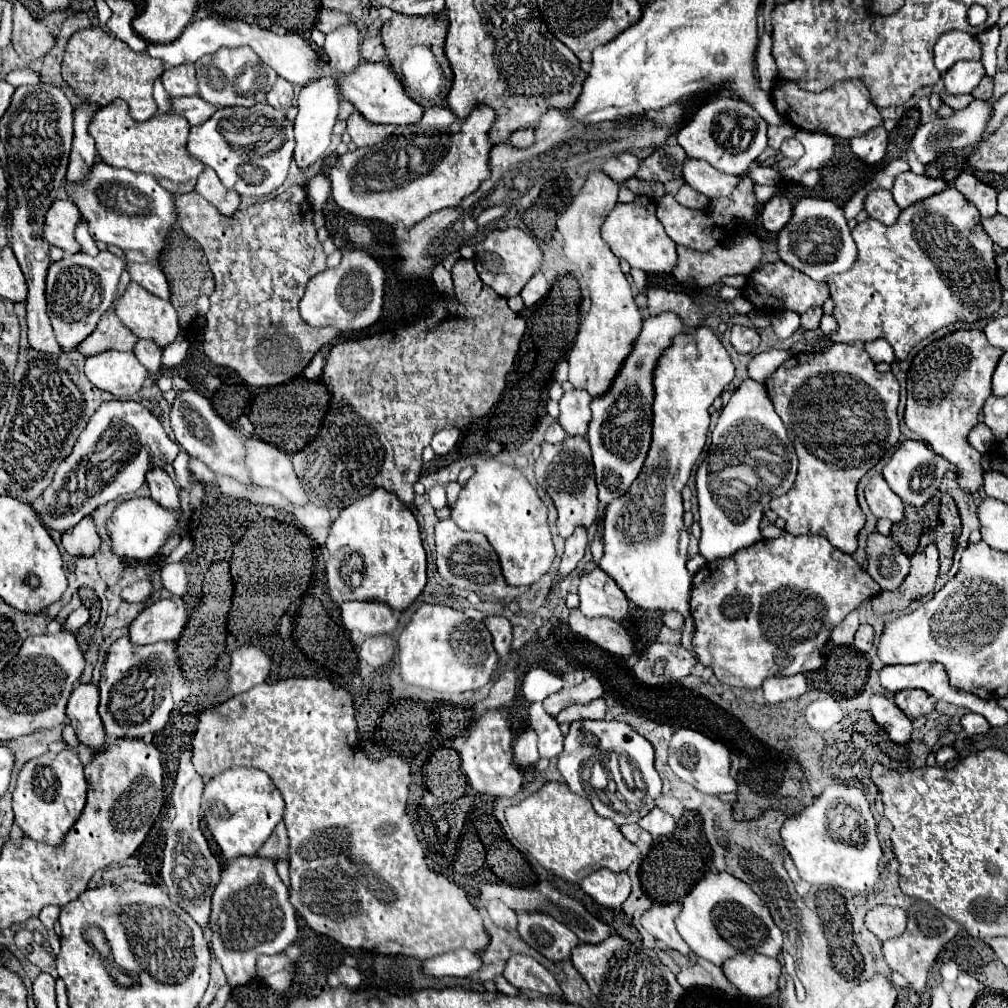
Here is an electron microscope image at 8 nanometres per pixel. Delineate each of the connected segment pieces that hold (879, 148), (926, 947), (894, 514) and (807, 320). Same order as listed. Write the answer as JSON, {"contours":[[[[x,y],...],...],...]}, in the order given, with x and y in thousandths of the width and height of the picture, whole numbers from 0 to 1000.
{"contours":[[[[870,125],[868,129],[863,129],[858,136],[846,137],[844,139],[844,149],[860,163],[868,163],[878,155],[880,147],[880,131],[874,129],[876,125]]],[[[908,895],[900,907],[902,907],[900,923],[894,929],[876,935],[876,950],[884,962],[898,968],[898,972],[908,984],[916,984],[916,980],[920,978],[922,960],[926,958],[932,942],[951,925],[951,917],[918,895]]],[[[868,470],[862,476],[858,484],[858,496],[870,514],[882,514],[884,518],[892,518],[896,514],[898,500],[886,490],[874,470]]],[[[807,306],[807,308],[801,308],[799,312],[795,312],[795,323],[801,325],[801,327],[809,327],[813,325],[813,317],[814,317],[814,306]]]]}

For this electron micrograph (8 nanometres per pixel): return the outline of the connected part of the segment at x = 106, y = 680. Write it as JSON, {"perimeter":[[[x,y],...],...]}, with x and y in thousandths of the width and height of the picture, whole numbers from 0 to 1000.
{"perimeter":[[[128,629],[114,635],[106,647],[98,687],[98,710],[102,714],[106,736],[116,732],[142,732],[148,726],[158,726],[170,704],[170,675],[178,665],[178,651],[174,637],[154,637],[148,641],[134,641]]]}

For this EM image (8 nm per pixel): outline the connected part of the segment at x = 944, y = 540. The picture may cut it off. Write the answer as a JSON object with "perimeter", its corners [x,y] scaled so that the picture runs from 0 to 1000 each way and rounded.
{"perimeter":[[[941,490],[934,492],[934,506],[932,506],[932,520],[914,532],[914,544],[928,540],[932,544],[932,554],[934,554],[934,565],[932,569],[938,571],[943,563],[949,534],[953,530],[953,516],[949,502]]]}

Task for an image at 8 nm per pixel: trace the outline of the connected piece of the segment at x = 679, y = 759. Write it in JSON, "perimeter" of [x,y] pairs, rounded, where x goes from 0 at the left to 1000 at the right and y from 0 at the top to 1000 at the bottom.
{"perimeter":[[[674,722],[666,736],[664,736],[664,760],[666,764],[680,776],[688,778],[691,784],[699,788],[717,788],[717,786],[729,786],[731,778],[723,768],[723,744],[705,732],[701,732],[695,726],[689,726],[686,722]]]}

